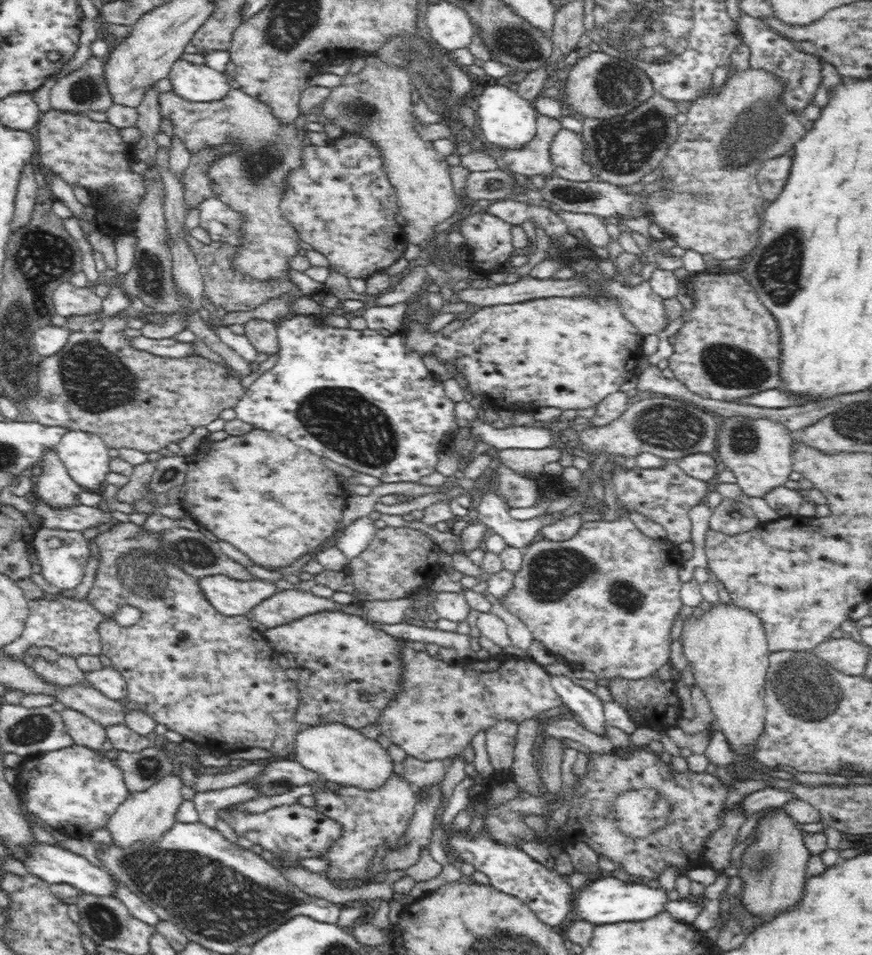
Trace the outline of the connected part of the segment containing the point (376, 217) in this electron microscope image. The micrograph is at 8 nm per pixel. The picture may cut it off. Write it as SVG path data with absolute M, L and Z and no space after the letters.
M343 132L326 145L302 148L302 164L286 178L286 188L281 198L281 216L294 225L304 242L326 256L340 274L348 278L366 279L378 271L384 271L403 257L407 245L403 228L396 223L397 199L383 164L381 151L373 140L363 138L357 132Z

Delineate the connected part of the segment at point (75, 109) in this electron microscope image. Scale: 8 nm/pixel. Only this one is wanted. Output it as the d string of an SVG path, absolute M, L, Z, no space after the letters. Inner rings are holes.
M92 55L80 68L59 78L51 89L52 109L66 113L104 113L115 103L107 90L106 58Z

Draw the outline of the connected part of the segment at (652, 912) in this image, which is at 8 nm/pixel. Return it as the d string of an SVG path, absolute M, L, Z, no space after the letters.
M606 873L592 879L580 894L576 894L574 912L582 920L594 926L601 926L602 924L628 922L628 920L648 920L666 911L665 906L668 901L670 900L668 900L666 889L660 886L652 887L649 881L639 883L621 880Z

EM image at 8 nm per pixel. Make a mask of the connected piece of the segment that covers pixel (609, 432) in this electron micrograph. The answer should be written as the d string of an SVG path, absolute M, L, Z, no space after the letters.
M665 394L659 397L647 397L631 404L616 420L604 426L588 425L579 433L578 440L584 444L584 450L606 452L635 458L640 452L650 452L662 459L679 459L696 452L712 452L718 445L717 432L719 421L716 415Z

